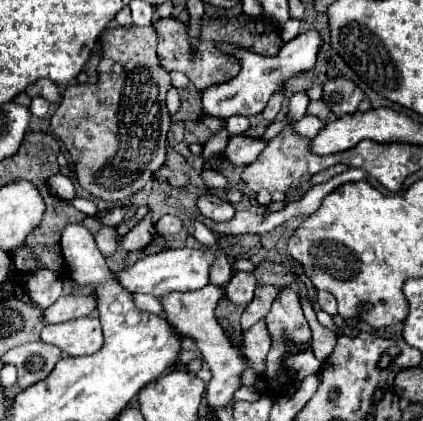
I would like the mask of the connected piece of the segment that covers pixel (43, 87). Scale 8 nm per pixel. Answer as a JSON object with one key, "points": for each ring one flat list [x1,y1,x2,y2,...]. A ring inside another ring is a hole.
{"points":[[44,78,38,80,38,82,34,82,32,86,28,86,28,92,44,96,46,100,56,100,56,96,58,96,58,88,50,80,44,80]]}

